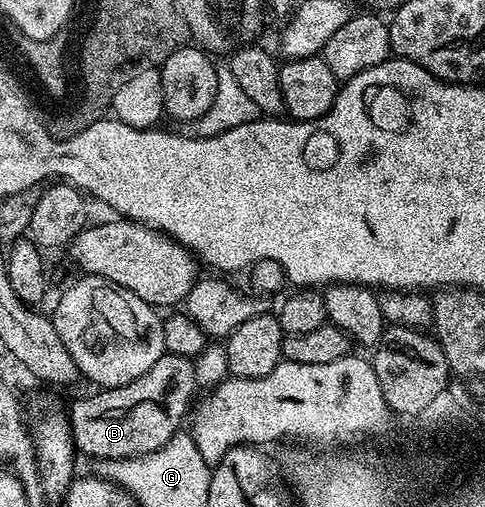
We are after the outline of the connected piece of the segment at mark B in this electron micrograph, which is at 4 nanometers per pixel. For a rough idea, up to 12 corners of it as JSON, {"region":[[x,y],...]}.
{"region":[[166,352],[139,378],[72,404],[74,447],[97,460],[159,451],[198,388]]}

